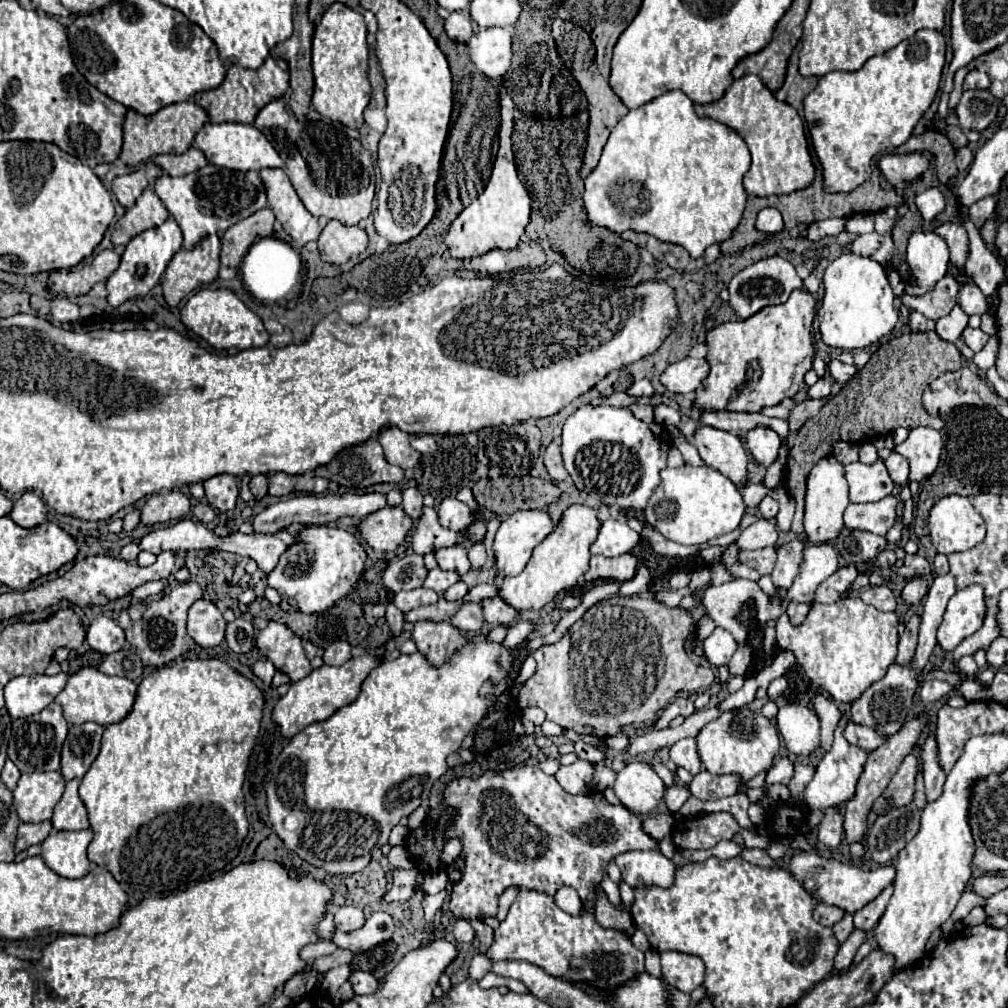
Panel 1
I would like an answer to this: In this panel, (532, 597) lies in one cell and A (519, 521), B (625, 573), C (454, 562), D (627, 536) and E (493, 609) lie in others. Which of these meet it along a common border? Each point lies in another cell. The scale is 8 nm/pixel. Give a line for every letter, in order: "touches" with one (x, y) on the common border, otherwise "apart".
A: touches (530, 555)
B: touches (588, 567)
C: apart
D: touches (596, 539)
E: touches (509, 604)

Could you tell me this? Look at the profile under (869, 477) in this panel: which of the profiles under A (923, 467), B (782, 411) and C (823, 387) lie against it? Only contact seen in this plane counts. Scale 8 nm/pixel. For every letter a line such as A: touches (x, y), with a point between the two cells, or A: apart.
A: apart
B: apart
C: apart

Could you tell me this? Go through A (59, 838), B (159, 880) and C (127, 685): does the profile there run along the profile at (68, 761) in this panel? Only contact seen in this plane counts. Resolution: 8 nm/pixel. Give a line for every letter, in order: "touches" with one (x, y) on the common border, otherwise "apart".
A: apart
B: touches (97, 754)
C: touches (88, 721)

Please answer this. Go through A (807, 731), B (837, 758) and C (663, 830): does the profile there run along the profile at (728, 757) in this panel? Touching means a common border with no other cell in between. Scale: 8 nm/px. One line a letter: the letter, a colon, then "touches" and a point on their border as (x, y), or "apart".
A: touches (777, 730)
B: apart
C: apart

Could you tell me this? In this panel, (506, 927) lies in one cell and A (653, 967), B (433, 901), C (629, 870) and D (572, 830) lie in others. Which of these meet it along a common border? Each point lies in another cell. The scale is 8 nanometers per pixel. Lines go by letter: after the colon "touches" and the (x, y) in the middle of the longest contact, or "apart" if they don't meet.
A: touches (644, 961)
B: apart
C: apart
D: touches (537, 891)

